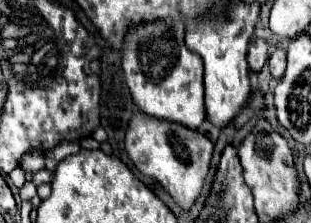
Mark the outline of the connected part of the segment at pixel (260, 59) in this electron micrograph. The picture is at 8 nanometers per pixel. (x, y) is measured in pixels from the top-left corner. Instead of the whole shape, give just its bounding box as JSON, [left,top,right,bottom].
[247,39,267,71]

